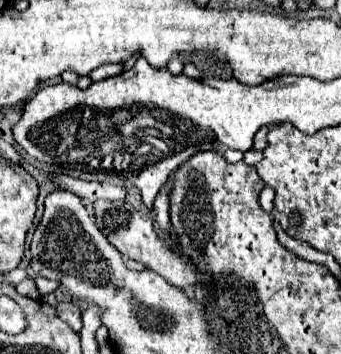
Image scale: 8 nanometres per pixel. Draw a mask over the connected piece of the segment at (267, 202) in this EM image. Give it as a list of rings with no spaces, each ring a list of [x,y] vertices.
[[[265,186],[263,190],[260,193],[259,196],[259,203],[261,204],[261,207],[267,211],[271,212],[273,209],[273,199],[275,196],[275,192],[272,188]]]

